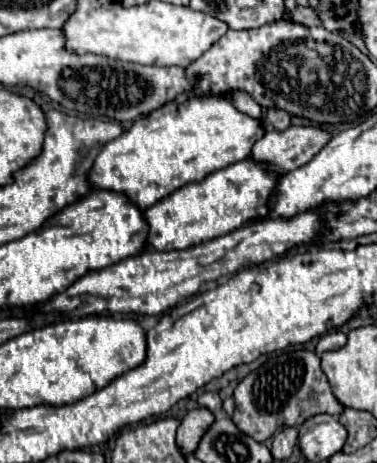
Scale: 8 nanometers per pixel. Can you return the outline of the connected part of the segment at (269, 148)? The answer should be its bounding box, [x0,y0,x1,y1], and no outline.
[252,126,330,174]

